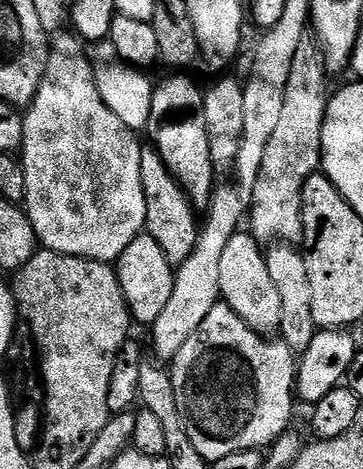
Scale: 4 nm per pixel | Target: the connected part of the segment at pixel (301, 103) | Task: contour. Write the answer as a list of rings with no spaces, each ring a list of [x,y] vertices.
[[[312,40],[301,41],[299,51],[295,51],[295,59],[291,59],[291,76],[287,78],[287,91],[283,95],[283,112],[271,139],[267,139],[263,167],[259,167],[253,192],[247,225],[259,242],[297,243],[305,236],[301,195],[303,183],[321,169],[321,136],[331,96],[328,79],[325,57],[320,48]]]

